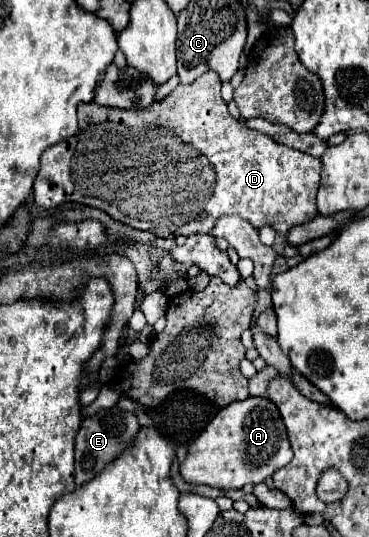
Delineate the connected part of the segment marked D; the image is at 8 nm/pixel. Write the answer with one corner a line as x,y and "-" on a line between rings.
205,71
199,79
195,79
193,83
189,85
177,85
175,91
171,91
167,97
155,101
153,105
149,105
147,109
115,109
115,107
103,107
103,105
95,105
95,103
81,103
77,107
77,115
79,115
79,131
69,137
67,141
61,141
61,143
55,143
51,145
51,149
45,149
43,155
41,155
41,167
39,167
39,173
37,173
37,179
35,179
35,187
33,187
33,201
35,205
39,207
45,207
45,209
51,209
51,207
57,207
61,203
81,203
81,205
91,205
91,207
97,207
101,211
105,211
107,215
111,215
113,219
129,225
129,227
135,227
135,229
141,229
141,231
149,231
157,237
163,237
163,239
175,239
179,235
197,235
197,233
211,233
215,223
225,217
225,215
237,215
245,221
249,221
255,229
261,229
261,227
273,227
279,235
285,235
289,233
293,227
297,225
303,225
303,223
309,223
315,215
317,215
317,205
315,205
315,193
317,193
317,187
319,187
319,177
321,177
321,159
317,157
311,157
303,151
297,151
297,149
291,149
287,145
281,145
277,141
273,141
269,135
261,133
261,131
255,131
255,129
249,129
245,123
233,119
227,111
227,103
221,99
221,79
215,71

